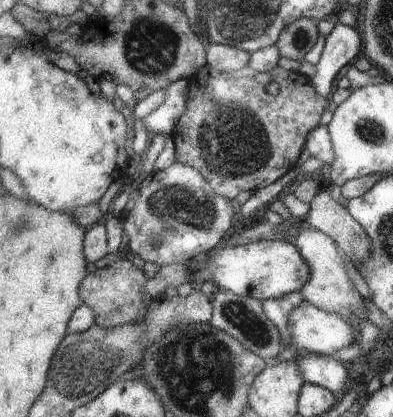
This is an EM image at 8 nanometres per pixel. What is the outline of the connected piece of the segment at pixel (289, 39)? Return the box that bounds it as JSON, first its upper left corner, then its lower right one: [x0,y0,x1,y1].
[275,18,318,61]

